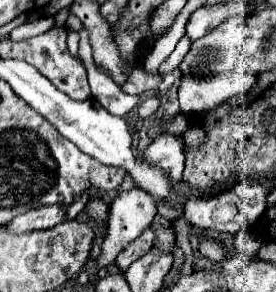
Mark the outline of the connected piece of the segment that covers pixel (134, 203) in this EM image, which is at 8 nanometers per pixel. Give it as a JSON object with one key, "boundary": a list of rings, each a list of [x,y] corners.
{"boundary":[[[133,187],[129,191],[121,191],[111,203],[109,217],[109,235],[101,245],[101,255],[97,267],[107,267],[107,263],[115,261],[119,251],[137,239],[143,229],[147,229],[157,213],[155,199],[147,195],[143,189]]]}

